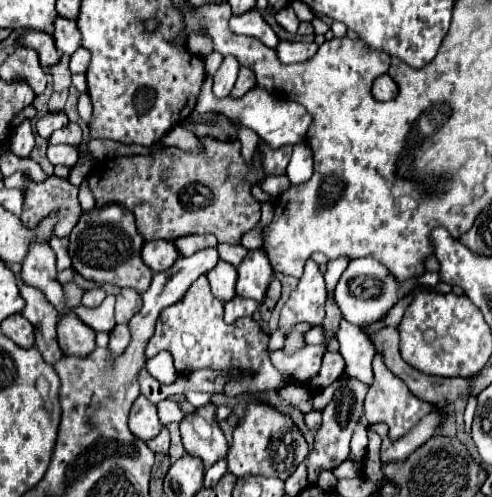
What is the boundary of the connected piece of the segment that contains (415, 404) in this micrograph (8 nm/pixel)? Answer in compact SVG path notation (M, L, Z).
M376 352L372 368L374 368L374 382L372 382L372 386L368 390L368 396L366 396L366 402L364 402L364 406L366 406L366 414L364 416L366 416L368 422L384 422L384 424L388 424L388 428L390 428L388 430L388 438L392 438L394 442L400 440L404 434L408 434L412 430L412 426L416 426L430 412L438 412L440 414L440 426L446 424L450 412L448 410L440 410L436 404L430 404L430 402L422 400L422 398L416 398L406 388L404 380L394 376L388 370L388 366L384 364L384 356L380 352Z

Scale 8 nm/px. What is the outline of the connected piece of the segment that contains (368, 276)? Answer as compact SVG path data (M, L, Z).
M356 258L350 260L348 268L344 270L338 286L336 286L336 302L342 312L342 316L358 326L368 326L380 318L402 298L406 296L416 284L426 284L426 286L436 286L440 282L438 272L424 272L418 280L408 280L404 284L398 284L394 276L376 260L372 258Z

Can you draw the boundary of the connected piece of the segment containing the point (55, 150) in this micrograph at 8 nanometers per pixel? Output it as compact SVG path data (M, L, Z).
M48 146L48 160L52 164L62 164L72 168L78 160L78 148L76 146Z

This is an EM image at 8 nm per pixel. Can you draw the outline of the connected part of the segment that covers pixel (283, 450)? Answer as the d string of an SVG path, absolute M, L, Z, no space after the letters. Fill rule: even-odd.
M252 402L246 408L244 420L234 430L234 440L226 460L228 460L228 472L232 472L236 478L274 476L286 480L306 456L308 456L308 444L296 430L294 422L266 404Z

